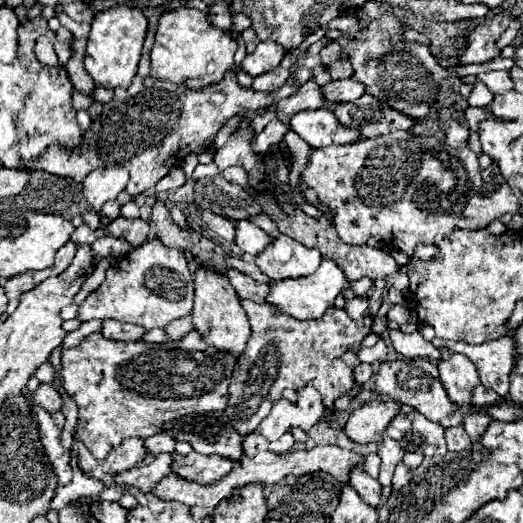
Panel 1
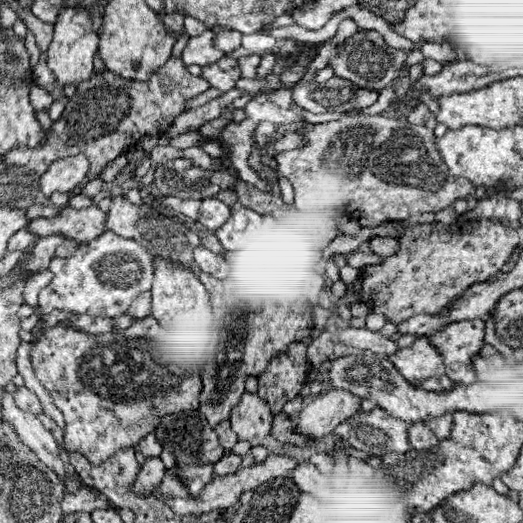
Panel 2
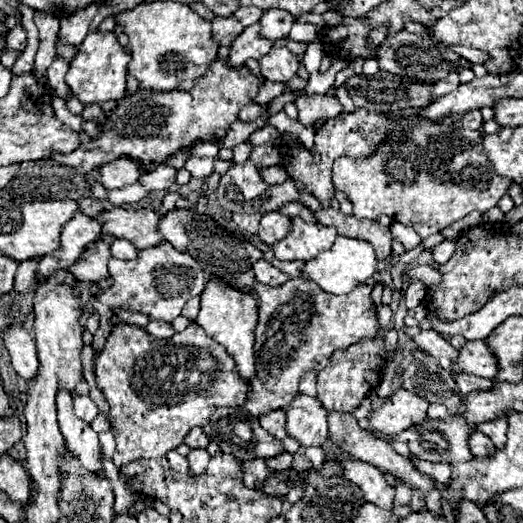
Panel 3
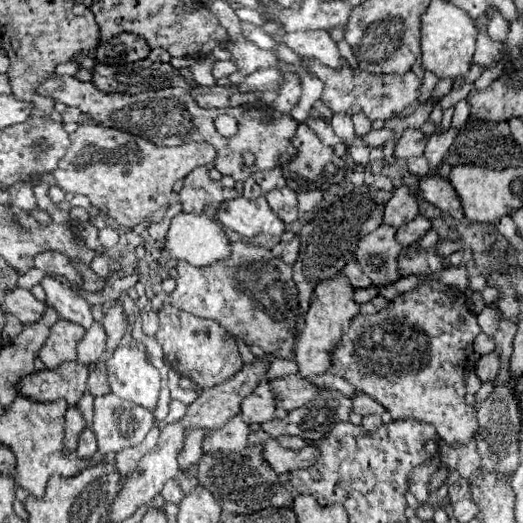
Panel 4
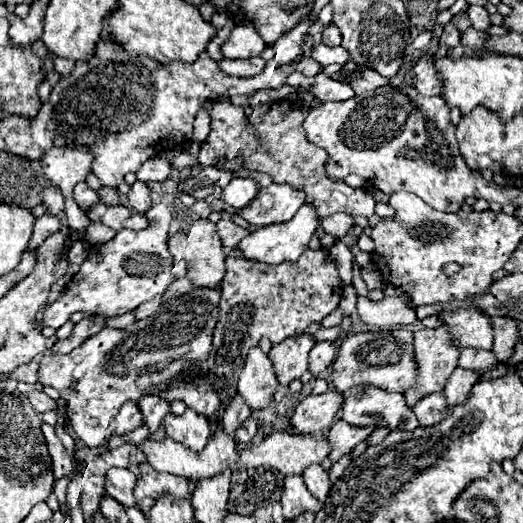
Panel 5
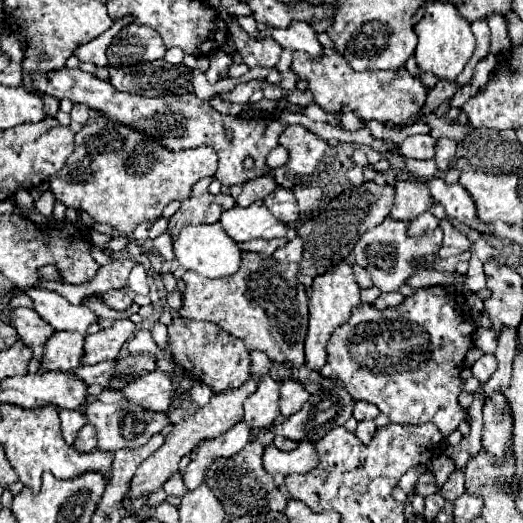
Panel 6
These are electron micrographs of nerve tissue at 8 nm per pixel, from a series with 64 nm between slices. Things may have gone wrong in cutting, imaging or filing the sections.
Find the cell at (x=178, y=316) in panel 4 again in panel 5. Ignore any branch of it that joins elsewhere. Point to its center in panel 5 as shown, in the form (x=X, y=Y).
(x=290, y=361)

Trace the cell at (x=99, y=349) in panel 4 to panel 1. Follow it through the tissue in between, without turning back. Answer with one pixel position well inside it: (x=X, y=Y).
(x=414, y=345)

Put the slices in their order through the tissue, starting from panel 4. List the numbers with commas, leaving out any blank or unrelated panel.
4, 6, 3, 2, 1, 5

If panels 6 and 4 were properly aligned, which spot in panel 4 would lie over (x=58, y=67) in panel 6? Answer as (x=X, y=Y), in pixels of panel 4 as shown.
(x=48, y=73)

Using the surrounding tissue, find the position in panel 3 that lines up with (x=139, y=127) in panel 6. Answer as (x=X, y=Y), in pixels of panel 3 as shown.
(x=412, y=137)

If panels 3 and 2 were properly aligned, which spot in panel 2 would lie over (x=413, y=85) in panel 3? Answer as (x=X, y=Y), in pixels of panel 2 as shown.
(x=368, y=87)

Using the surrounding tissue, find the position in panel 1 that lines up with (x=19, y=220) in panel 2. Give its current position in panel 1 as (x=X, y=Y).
(x=71, y=226)

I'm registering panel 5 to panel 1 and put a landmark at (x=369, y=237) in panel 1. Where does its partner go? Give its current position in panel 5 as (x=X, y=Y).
(x=352, y=177)

